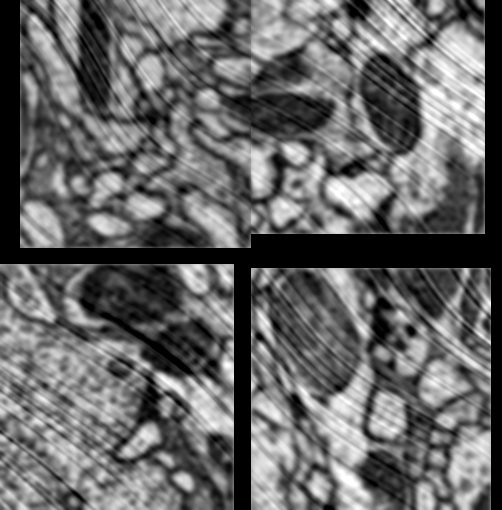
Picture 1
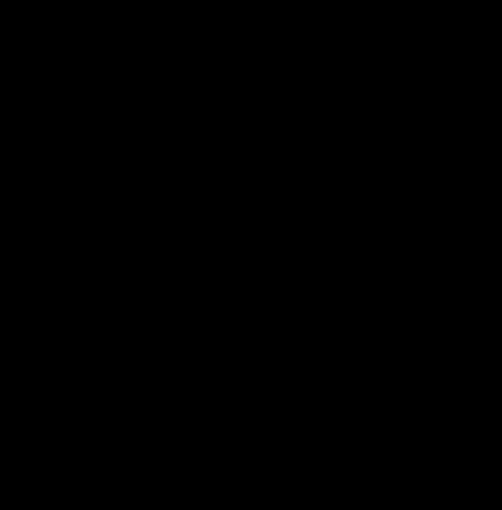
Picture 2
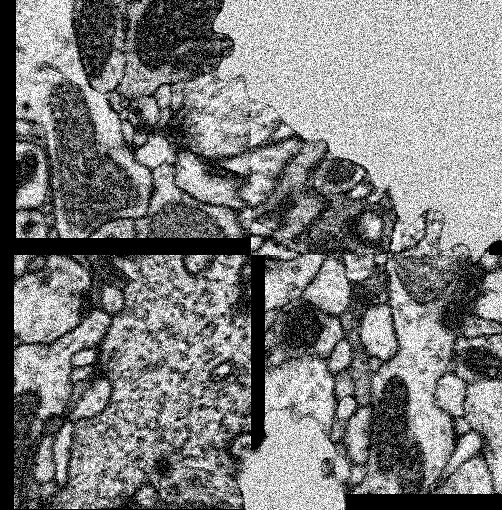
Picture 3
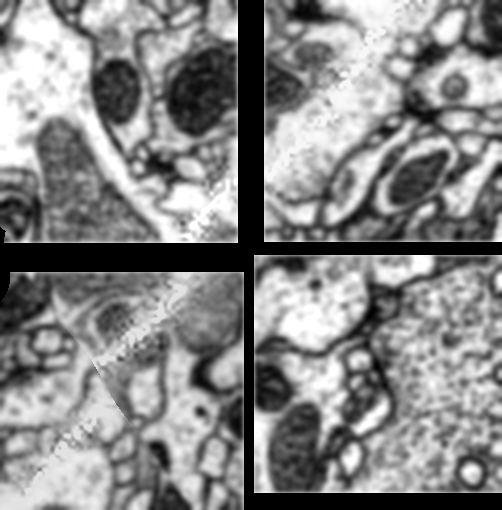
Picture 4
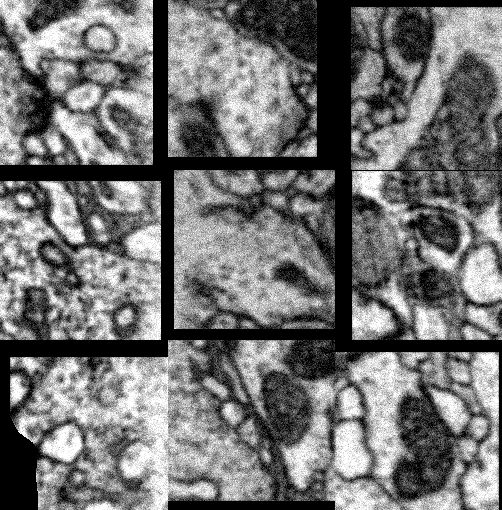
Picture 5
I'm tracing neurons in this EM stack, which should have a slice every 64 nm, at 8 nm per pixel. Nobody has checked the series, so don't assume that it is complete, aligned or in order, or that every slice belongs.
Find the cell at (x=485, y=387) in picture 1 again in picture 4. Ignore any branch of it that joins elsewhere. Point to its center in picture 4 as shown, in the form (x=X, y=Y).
(x=21, y=440)

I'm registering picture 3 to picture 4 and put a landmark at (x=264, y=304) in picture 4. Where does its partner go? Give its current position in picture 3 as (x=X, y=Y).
(x=469, y=290)

